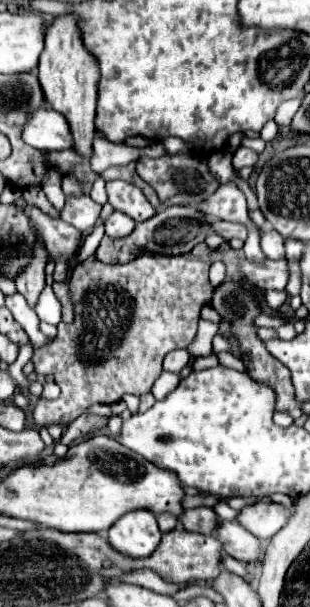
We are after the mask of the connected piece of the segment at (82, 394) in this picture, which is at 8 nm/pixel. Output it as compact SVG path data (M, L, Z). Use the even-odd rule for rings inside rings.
M95 255L77 263L69 279L71 299L75 303L75 321L71 325L59 323L57 337L33 349L33 363L37 375L55 375L61 395L55 401L39 399L33 407L33 419L39 427L53 423L67 425L85 413L93 403L117 403L125 393L145 395L161 375L163 357L173 349L185 349L195 333L199 311L211 301L209 263L195 257L173 257L173 263L157 263L151 255L141 255L127 265L107 265Z

